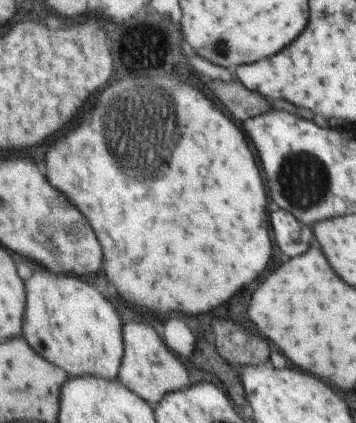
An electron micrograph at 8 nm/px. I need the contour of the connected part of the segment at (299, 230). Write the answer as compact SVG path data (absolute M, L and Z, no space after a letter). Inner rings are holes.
M281 207L273 208L269 220L271 220L273 240L287 256L299 256L309 248L313 230L307 224L297 222L293 214L281 210Z

